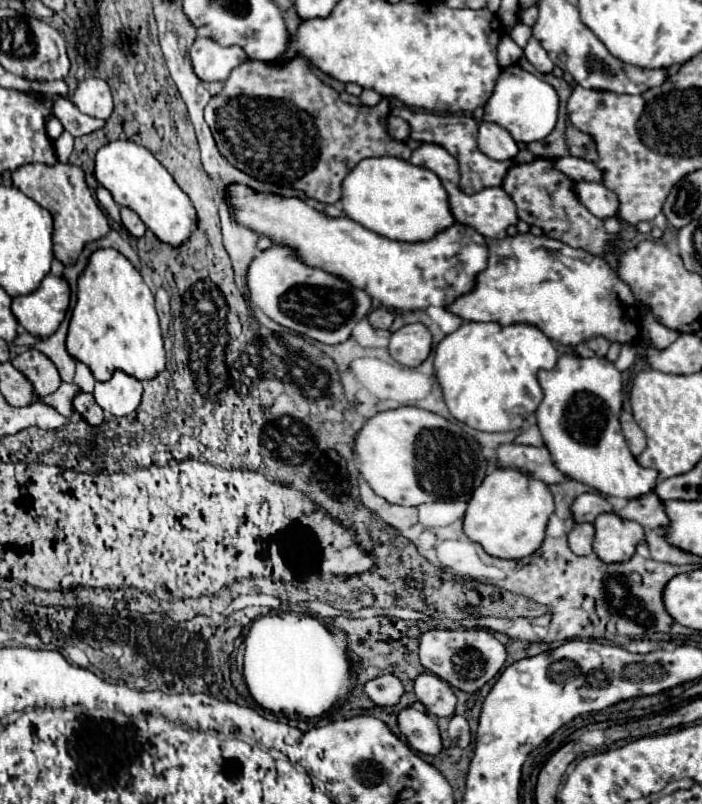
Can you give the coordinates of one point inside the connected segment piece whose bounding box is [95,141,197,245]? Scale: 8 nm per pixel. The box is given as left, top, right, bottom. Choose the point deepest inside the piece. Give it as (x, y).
(129, 172)

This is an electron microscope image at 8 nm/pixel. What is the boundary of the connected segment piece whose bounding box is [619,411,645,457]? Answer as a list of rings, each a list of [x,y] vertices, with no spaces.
[[[621,411],[619,421],[621,421],[621,429],[623,429],[629,451],[635,457],[639,457],[639,453],[645,449],[645,433],[637,427],[637,423],[635,423],[635,419],[633,419],[633,415],[629,411]]]

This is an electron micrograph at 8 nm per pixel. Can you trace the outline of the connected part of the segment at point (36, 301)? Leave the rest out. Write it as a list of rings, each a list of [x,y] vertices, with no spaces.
[[[47,275],[37,291],[13,299],[13,315],[35,337],[49,337],[65,319],[71,289],[63,277]]]

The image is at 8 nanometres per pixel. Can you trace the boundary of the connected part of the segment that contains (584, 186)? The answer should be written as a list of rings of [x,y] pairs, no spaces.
[[[579,181],[575,183],[575,193],[579,197],[579,201],[599,219],[607,219],[617,215],[617,207],[619,207],[619,199],[613,191],[609,191],[603,183],[597,181]]]

